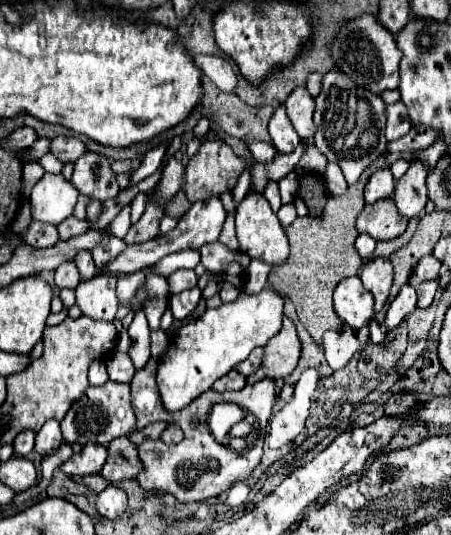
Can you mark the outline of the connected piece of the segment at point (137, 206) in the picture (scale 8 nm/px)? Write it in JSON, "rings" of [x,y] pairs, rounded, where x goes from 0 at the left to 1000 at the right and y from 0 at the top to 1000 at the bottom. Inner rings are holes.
{"rings":[[[310,359],[297,374],[293,374],[293,381],[288,381],[288,389],[293,389],[293,419],[302,419],[306,411],[310,411],[310,404],[319,400],[319,393],[324,393],[324,374],[328,366],[319,363],[319,359]]]}

